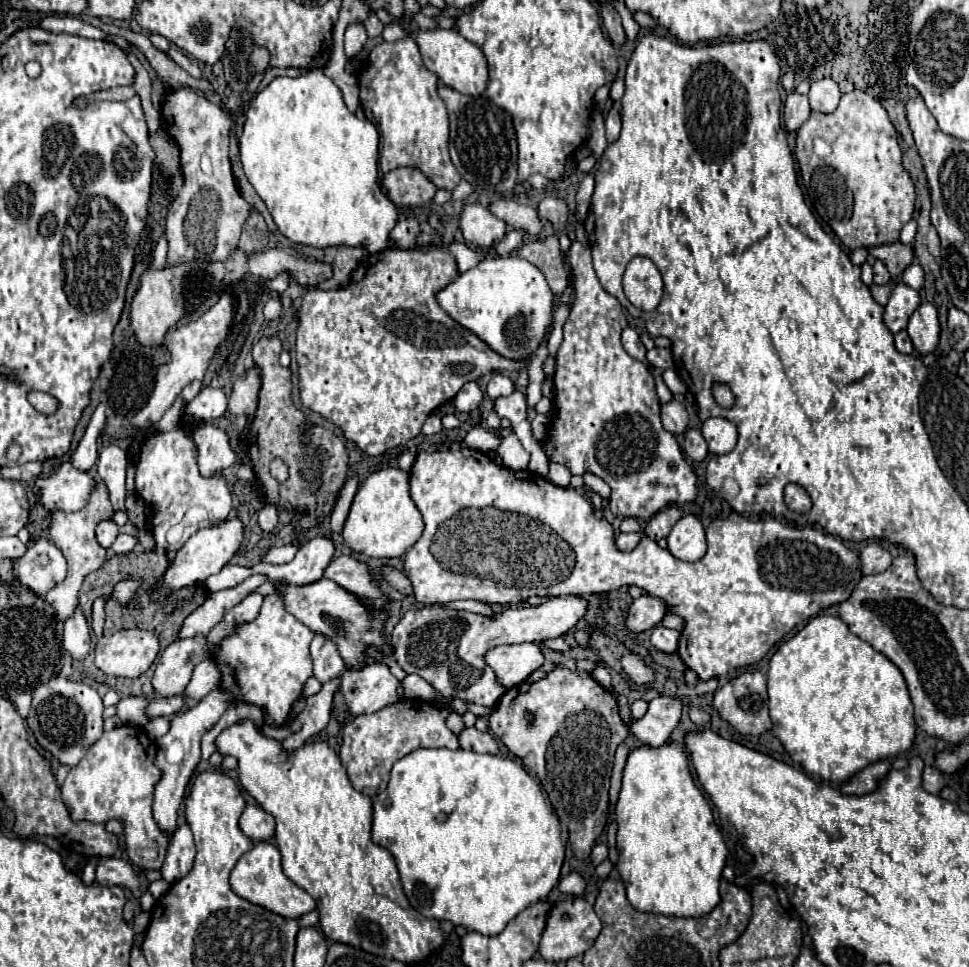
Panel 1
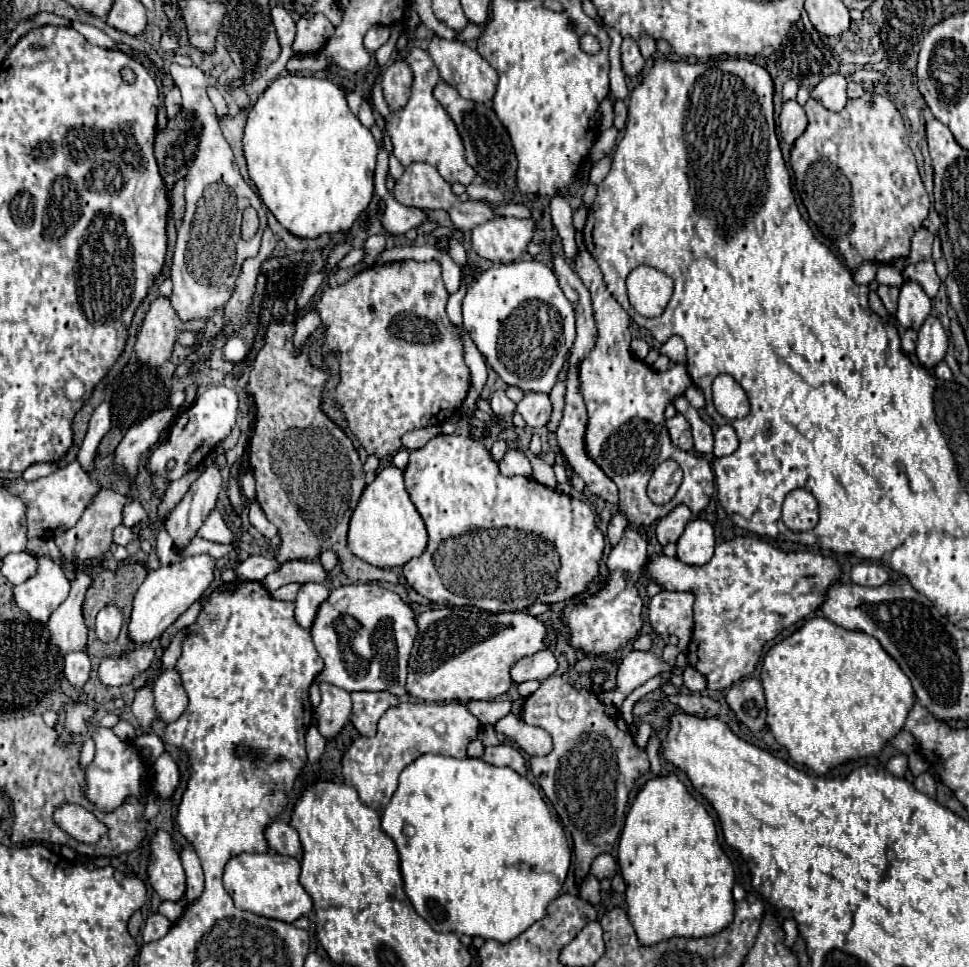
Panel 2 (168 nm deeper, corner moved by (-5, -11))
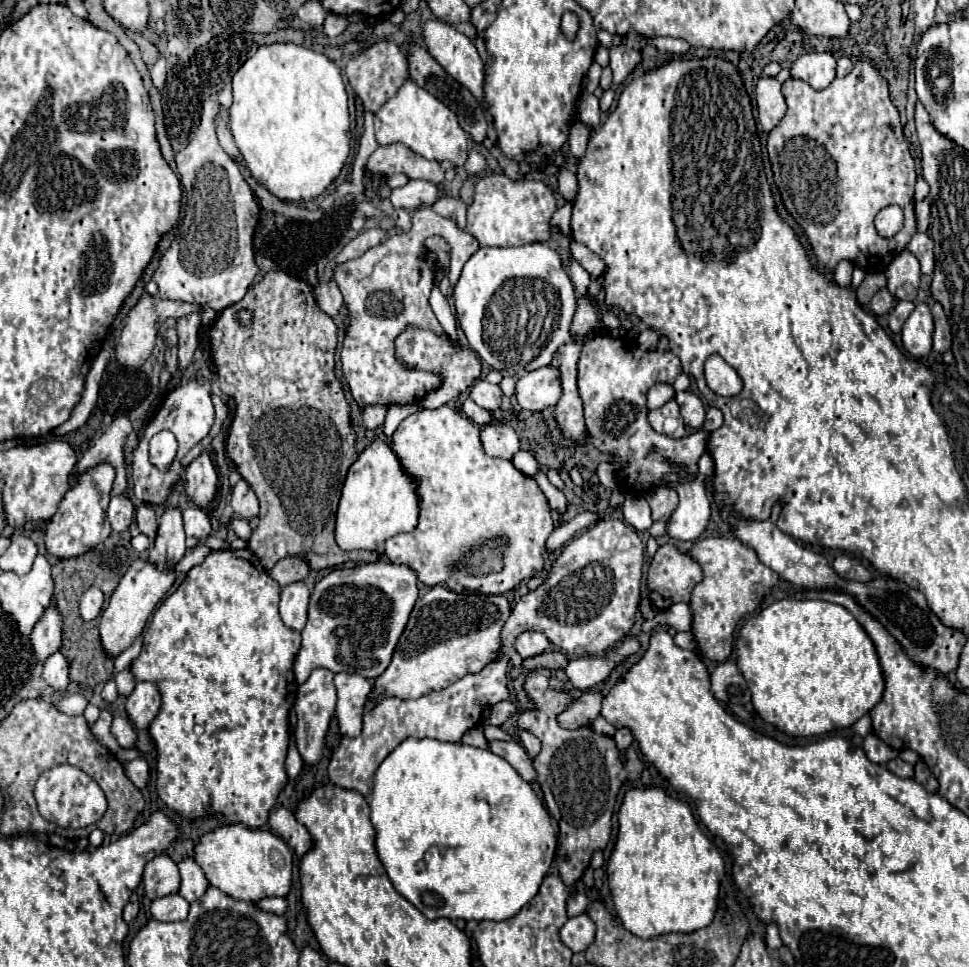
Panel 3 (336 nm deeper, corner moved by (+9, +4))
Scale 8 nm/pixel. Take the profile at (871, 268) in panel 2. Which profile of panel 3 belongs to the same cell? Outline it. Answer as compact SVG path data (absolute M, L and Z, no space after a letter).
M843 260L843 262L837 266L835 274L833 274L835 284L841 286L841 288L847 288L847 286L851 284L851 272L853 272L853 264L851 264L849 260Z

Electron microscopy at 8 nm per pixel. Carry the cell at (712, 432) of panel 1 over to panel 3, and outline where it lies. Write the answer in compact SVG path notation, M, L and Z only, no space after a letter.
M709 408L709 410L707 410L705 424L703 424L703 430L715 432L721 424L723 424L723 414L721 414L721 410L719 410L719 408Z

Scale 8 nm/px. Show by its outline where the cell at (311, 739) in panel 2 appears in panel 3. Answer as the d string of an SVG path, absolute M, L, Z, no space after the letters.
M291 730L291 746L289 746L289 752L287 752L287 760L285 760L285 770L287 770L287 776L289 778L295 778L299 774L299 770L303 768L303 760L297 752L297 746L295 746L295 736L293 736L293 730Z

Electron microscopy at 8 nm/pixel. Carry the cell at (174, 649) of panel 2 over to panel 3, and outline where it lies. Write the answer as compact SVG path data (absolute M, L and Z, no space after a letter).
M125 668L123 672L119 672L115 676L115 682L117 682L119 694L123 694L123 696L129 696L133 692L133 688L135 688L135 678L133 678L133 674L131 674L129 668Z

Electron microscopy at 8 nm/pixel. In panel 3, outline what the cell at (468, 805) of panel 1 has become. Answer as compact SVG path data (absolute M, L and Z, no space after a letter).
M407 738L401 742L377 768L375 772L375 782L373 782L373 794L371 794L371 824L375 828L375 848L379 854L379 860L385 866L385 872L389 880L393 882L395 890L403 894L419 912L423 912L429 920L437 918L451 918L451 920L507 920L515 916L539 890L543 876L547 874L551 860L555 856L557 849L557 834L551 826L549 814L543 808L541 798L535 794L529 782L525 782L517 770L503 760L501 756L465 746L461 742L441 742L441 740L431 740L431 738Z

